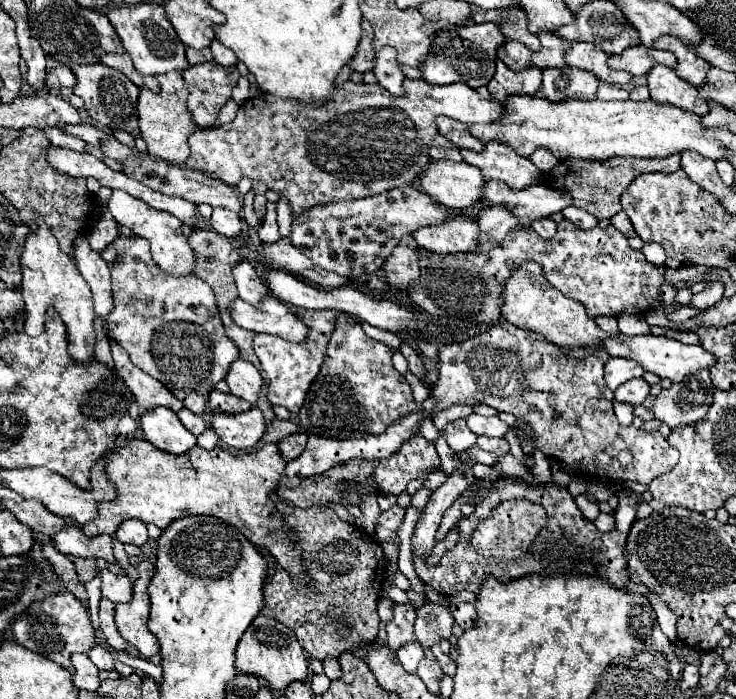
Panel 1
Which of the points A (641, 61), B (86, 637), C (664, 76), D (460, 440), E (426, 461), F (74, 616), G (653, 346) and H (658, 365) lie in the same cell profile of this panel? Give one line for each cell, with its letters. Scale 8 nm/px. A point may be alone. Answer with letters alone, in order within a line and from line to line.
A
B F
C
D
E
G H

